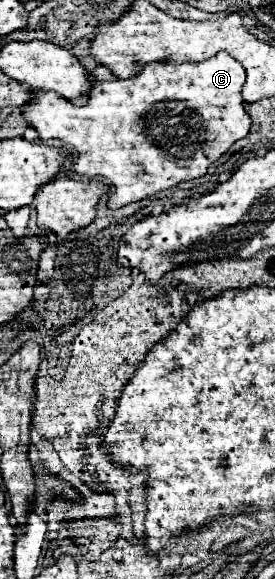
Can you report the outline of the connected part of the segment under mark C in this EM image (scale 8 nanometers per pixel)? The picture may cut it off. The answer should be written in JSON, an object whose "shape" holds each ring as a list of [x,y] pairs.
{"shape":[[[218,52],[204,62],[152,62],[134,78],[96,82],[84,106],[74,106],[54,92],[34,92],[32,104],[22,106],[22,114],[30,126],[38,130],[42,140],[56,138],[70,146],[74,172],[86,178],[106,178],[112,184],[108,208],[118,210],[126,204],[178,186],[180,182],[204,176],[208,166],[226,154],[236,140],[248,136],[252,122],[242,98],[244,78],[246,72],[242,66],[226,52]]]}

